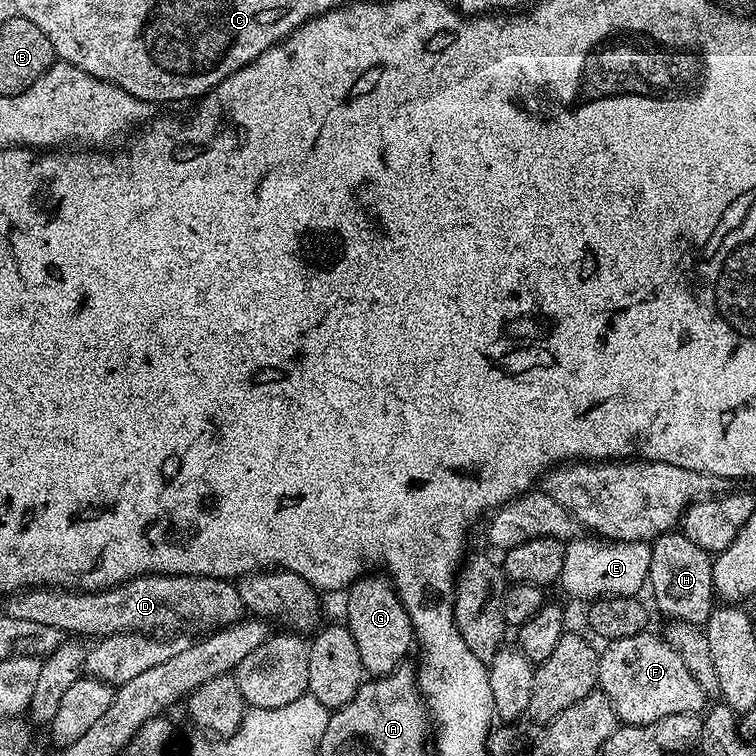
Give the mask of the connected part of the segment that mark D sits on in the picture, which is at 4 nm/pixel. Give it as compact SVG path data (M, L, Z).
M135 576L132 580L127 580L124 584L115 584L113 588L106 588L99 592L85 592L83 590L65 590L62 588L37 588L35 586L29 587L27 590L11 593L7 597L8 608L6 608L7 615L14 618L22 618L26 622L42 622L42 626L54 626L54 630L65 634L71 634L73 637L84 638L80 636L96 636L95 638L103 638L106 636L113 636L119 632L142 632L145 634L168 634L171 628L185 628L188 632L200 632L196 634L211 634L218 628L228 628L232 624L239 623L240 620L245 619L246 609L242 602L242 594L238 594L236 584L230 580L219 580L218 578L210 578L209 576Z

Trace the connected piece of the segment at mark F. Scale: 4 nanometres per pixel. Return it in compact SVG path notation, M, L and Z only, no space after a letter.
M645 630L633 637L618 638L605 647L608 648L605 652L599 653L598 688L612 703L617 721L635 726L653 724L670 714L703 713L706 693L694 682L694 674L686 670L682 654L674 650L663 635L651 636L650 633Z

